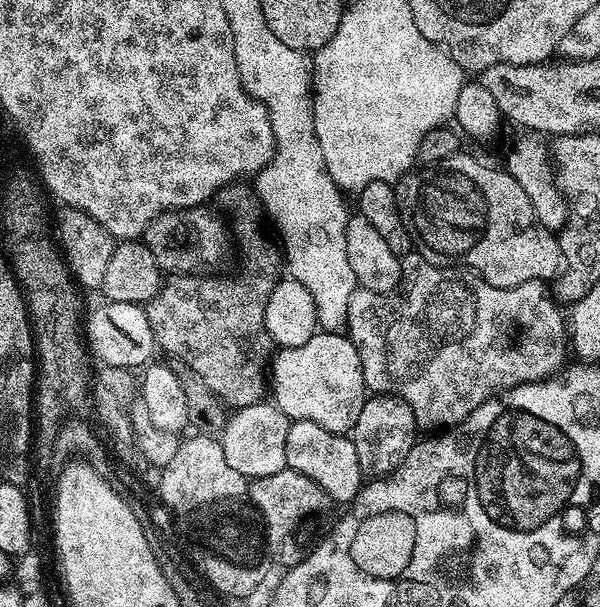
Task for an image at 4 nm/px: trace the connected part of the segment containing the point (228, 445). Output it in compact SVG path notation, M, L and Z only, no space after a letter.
M260 401L248 407L235 409L225 421L224 431L220 434L226 464L246 480L268 477L287 467L286 434L291 420L275 403Z

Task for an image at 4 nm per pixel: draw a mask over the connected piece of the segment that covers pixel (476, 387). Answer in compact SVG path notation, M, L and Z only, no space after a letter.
M419 251L409 252L400 262L400 282L396 285L396 291L389 293L371 292L365 288L357 287L356 293L350 298L346 335L358 350L365 389L372 394L395 394L399 396L414 410L417 429L447 430L456 424L463 424L464 419L471 412L476 410L478 406L482 406L482 402L486 402L497 392L503 392L506 388L513 388L515 384L527 384L543 380L544 377L559 371L565 363L564 355L570 352L570 332L566 327L565 317L564 320L560 317L559 310L561 311L561 309L558 307L557 301L550 295L549 289L547 292L544 288L547 287L543 283L534 280L513 288L490 286L490 282L486 282L471 270L457 270L452 266L441 266Z

